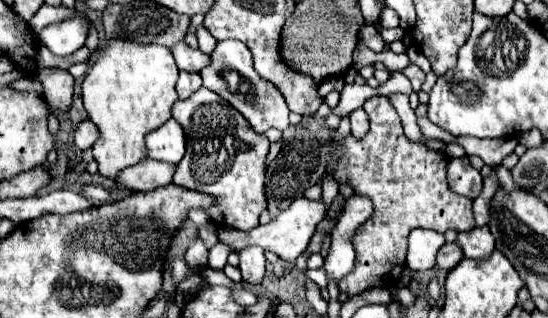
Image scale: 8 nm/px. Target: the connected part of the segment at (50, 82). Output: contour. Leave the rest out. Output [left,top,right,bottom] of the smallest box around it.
[37,68,73,112]

